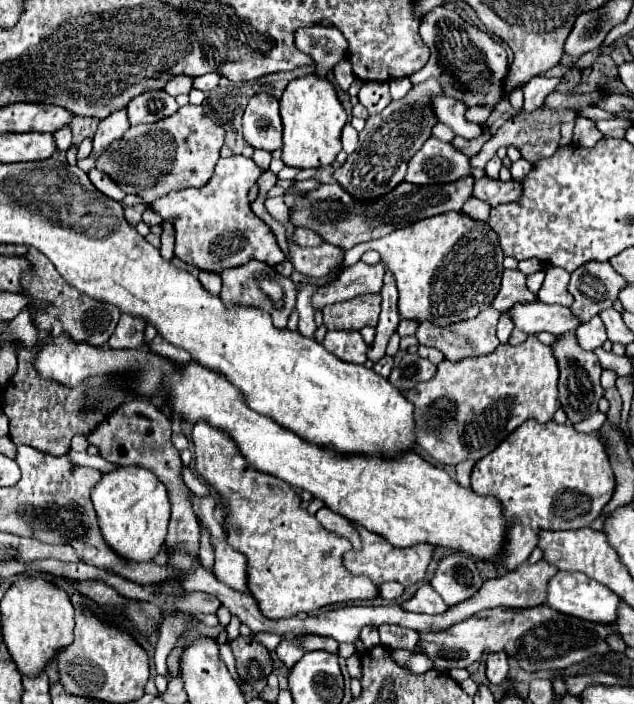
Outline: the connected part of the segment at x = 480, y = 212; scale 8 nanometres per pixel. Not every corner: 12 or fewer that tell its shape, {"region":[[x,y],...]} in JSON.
{"region":[[475,196],[463,204],[463,214],[485,220],[491,206]]}

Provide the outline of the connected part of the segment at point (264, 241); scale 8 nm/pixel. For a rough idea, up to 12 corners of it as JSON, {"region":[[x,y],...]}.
{"region":[[219,158],[201,188],[151,208],[175,226],[175,254],[223,272],[285,260],[255,216],[253,158]]}

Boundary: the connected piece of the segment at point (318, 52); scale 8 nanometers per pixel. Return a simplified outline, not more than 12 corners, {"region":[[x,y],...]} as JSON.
{"region":[[337,28],[295,32],[297,50],[327,74],[343,60],[349,42]]}

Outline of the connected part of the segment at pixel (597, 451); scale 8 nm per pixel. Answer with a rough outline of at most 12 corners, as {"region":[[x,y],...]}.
{"region":[[523,422],[473,466],[471,490],[505,516],[497,576],[537,532],[601,516],[615,486],[605,446]]}

